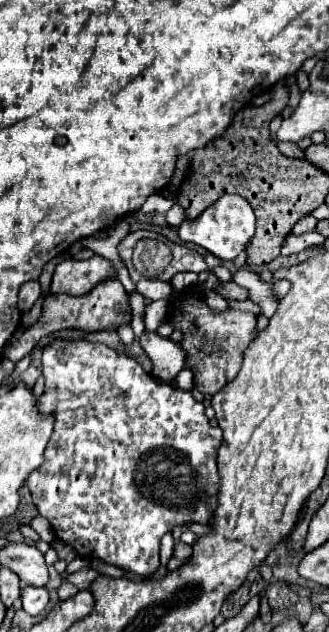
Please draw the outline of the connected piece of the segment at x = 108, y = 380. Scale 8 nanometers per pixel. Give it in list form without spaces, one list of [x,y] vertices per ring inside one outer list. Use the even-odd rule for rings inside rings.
[[[55,341],[53,345],[43,349],[43,377],[45,377],[45,389],[41,397],[37,399],[37,411],[41,415],[53,415],[53,435],[47,443],[43,463],[39,469],[35,469],[27,477],[27,487],[33,495],[33,503],[37,511],[51,523],[55,535],[71,545],[79,557],[87,559],[103,559],[107,563],[119,565],[131,573],[137,575],[151,575],[159,567],[159,541],[165,535],[165,531],[171,531],[175,525],[185,523],[203,523],[207,525],[215,511],[215,499],[217,499],[217,487],[219,487],[219,473],[217,473],[217,449],[221,445],[221,429],[211,427],[207,423],[205,407],[203,403],[195,401],[189,391],[181,391],[175,385],[169,383],[157,383],[157,379],[143,371],[143,367],[127,357],[121,355],[105,345],[99,343],[87,343],[87,341]]]

